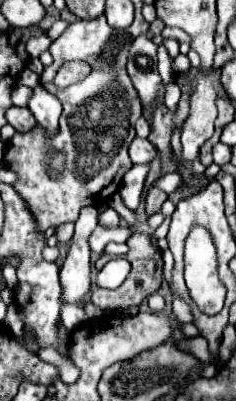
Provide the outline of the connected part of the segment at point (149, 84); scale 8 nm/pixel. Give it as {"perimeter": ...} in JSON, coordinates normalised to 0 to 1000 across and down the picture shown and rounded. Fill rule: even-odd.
{"perimeter":[[[589,87],[547,112],[538,187],[555,192],[597,252],[691,247],[699,222],[665,182],[665,112],[640,102],[631,87]]]}

